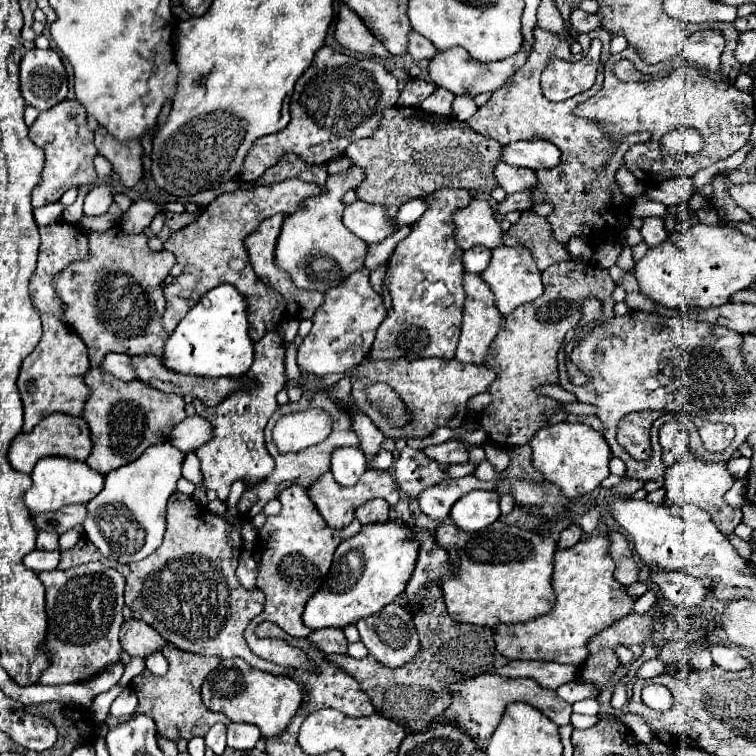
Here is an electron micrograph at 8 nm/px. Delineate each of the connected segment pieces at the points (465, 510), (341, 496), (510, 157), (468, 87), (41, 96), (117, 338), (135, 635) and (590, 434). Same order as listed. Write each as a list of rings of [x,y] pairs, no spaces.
[[[470,491],[468,495],[460,497],[450,511],[450,519],[454,525],[462,531],[474,533],[490,523],[494,523],[500,517],[500,507],[498,507],[498,493],[496,491]]]
[[[378,469],[366,471],[366,473],[360,477],[360,481],[358,481],[356,485],[352,485],[352,487],[342,487],[342,485],[338,485],[338,483],[334,481],[332,473],[328,471],[328,473],[320,475],[320,479],[316,479],[306,491],[308,491],[308,497],[312,499],[312,503],[316,505],[318,513],[320,513],[320,515],[324,517],[324,521],[326,521],[330,527],[334,527],[334,529],[342,529],[342,527],[350,525],[350,521],[354,519],[356,507],[362,505],[362,503],[366,503],[366,501],[370,501],[370,499],[380,497],[380,499],[388,501],[390,505],[398,503],[398,487],[396,487],[396,481],[392,479],[392,475],[390,475],[388,471],[378,471]]]
[[[516,141],[502,147],[502,161],[526,169],[552,169],[560,163],[560,151],[548,141]]]
[[[452,47],[450,51],[438,51],[430,61],[428,61],[428,75],[430,79],[438,85],[444,87],[448,91],[452,91],[454,95],[462,95],[462,93],[470,93],[470,95],[478,95],[478,93],[486,93],[486,91],[496,91],[498,87],[502,87],[506,83],[506,79],[518,71],[526,61],[526,51],[520,49],[518,55],[510,55],[508,59],[502,61],[494,61],[494,63],[478,63],[474,61],[468,51],[464,51],[462,47]]]
[[[52,49],[26,51],[20,65],[22,97],[38,111],[46,111],[66,99],[68,73],[60,55]]]
[[[120,223],[104,233],[88,233],[88,259],[60,271],[54,277],[54,291],[62,301],[62,321],[86,343],[92,367],[98,367],[110,351],[162,357],[168,339],[160,323],[166,307],[162,281],[174,263],[172,253],[150,251],[144,233],[126,233]]]
[[[132,617],[132,619],[124,621],[120,627],[120,645],[132,657],[134,655],[146,657],[154,651],[162,651],[166,641],[160,639],[160,635],[156,631],[152,631],[152,627],[148,627],[148,623]]]
[[[556,423],[540,429],[532,439],[532,465],[542,473],[546,481],[560,487],[562,495],[568,499],[578,499],[592,493],[608,475],[610,447],[604,435],[582,423]]]

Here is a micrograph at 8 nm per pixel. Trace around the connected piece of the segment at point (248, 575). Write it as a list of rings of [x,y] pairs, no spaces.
[[[244,551],[240,555],[240,565],[236,569],[236,577],[240,581],[242,587],[246,589],[254,589],[256,587],[256,561],[252,559],[252,555],[248,551]]]

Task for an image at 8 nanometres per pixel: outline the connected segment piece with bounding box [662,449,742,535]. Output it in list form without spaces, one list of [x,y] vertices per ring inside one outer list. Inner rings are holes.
[[[686,449],[682,453],[682,457],[674,463],[674,467],[668,467],[664,471],[664,503],[668,503],[668,507],[672,505],[686,505],[686,503],[692,503],[704,511],[708,511],[716,523],[716,527],[724,533],[724,535],[730,535],[734,533],[736,525],[742,521],[742,511],[740,507],[730,507],[726,501],[724,501],[724,493],[732,487],[734,483],[734,477],[730,475],[728,467],[724,461],[720,463],[708,463],[708,461],[702,461],[700,457],[694,457],[696,453],[692,453],[690,449]]]

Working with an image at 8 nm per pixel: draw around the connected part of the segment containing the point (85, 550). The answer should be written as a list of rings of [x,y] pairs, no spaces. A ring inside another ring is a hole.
[[[80,537],[78,543],[62,553],[62,561],[58,569],[70,569],[70,567],[78,567],[82,563],[90,563],[90,561],[104,561],[104,557],[96,551],[96,547],[86,539]]]

